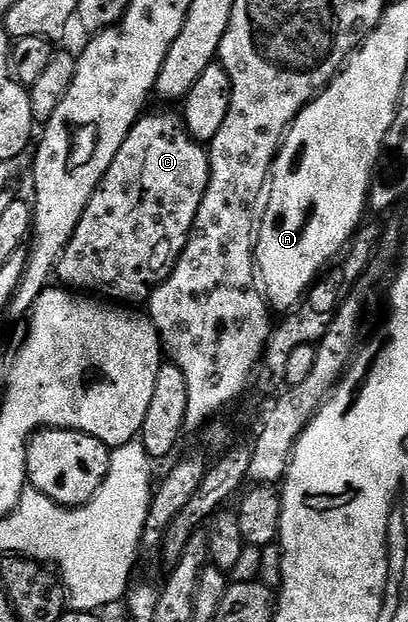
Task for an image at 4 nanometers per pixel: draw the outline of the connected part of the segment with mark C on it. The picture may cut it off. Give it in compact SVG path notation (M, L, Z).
M163 110L160 114L144 113L136 122L135 126L129 132L125 144L113 156L113 164L105 172L105 176L99 181L99 186L93 192L89 204L83 209L81 220L65 248L65 252L59 258L57 267L57 278L60 278L64 287L70 288L75 292L86 292L91 296L98 296L103 300L110 300L115 304L135 304L131 302L146 303L150 299L151 293L163 283L173 272L181 252L191 235L191 229L197 216L197 208L201 208L201 200L209 188L209 176L211 175L211 156L208 147L204 143L198 142L193 135L187 131L187 125L183 123L182 117L178 113L170 114L169 111Z

